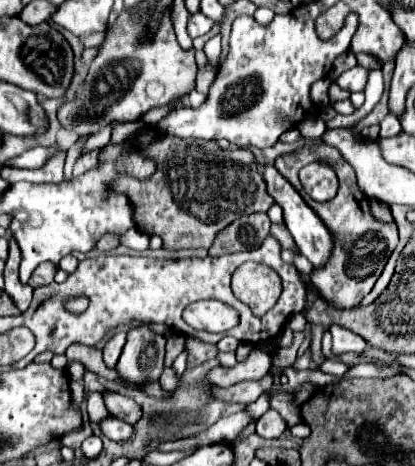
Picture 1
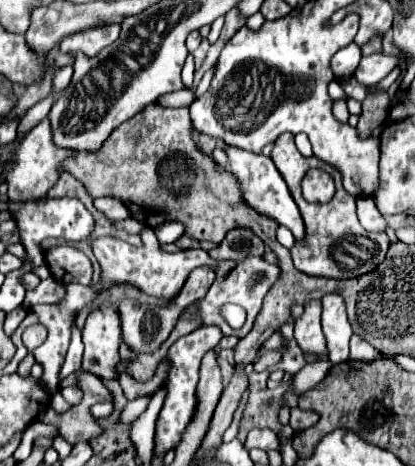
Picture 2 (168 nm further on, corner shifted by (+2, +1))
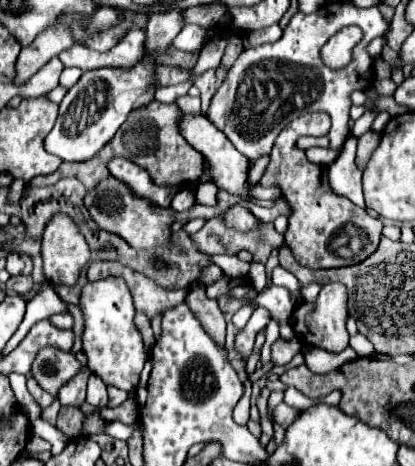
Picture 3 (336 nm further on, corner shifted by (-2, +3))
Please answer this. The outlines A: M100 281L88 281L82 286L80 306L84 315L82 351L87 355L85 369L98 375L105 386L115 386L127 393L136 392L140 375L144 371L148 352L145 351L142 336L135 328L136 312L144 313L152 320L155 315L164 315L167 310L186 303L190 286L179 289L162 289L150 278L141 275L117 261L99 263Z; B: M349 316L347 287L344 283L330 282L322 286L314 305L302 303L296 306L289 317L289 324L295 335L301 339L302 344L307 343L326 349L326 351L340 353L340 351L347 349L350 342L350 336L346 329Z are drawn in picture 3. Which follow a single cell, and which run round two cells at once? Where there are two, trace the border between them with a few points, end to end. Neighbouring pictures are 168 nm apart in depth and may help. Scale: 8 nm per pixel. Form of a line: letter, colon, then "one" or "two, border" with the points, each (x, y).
A: two, border (108, 277), (119, 277), (124, 282), (131, 295), (135, 312)
B: one

